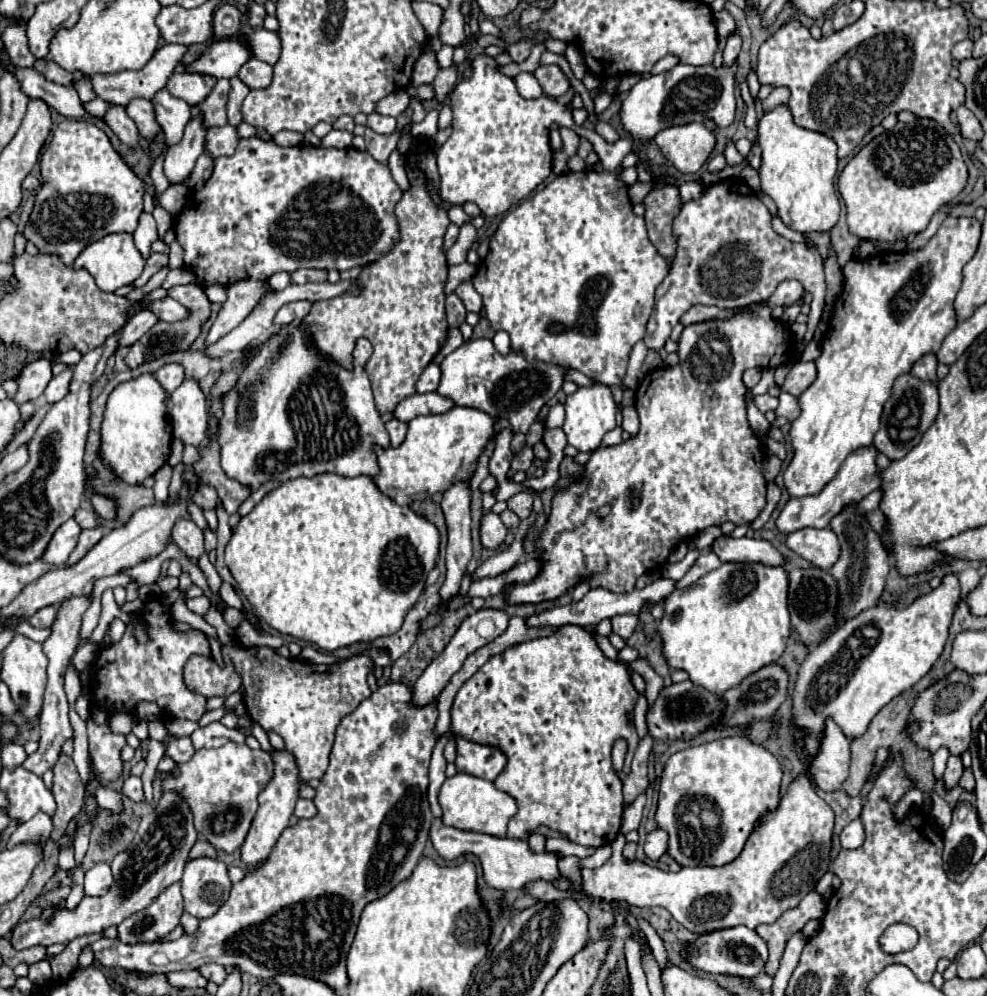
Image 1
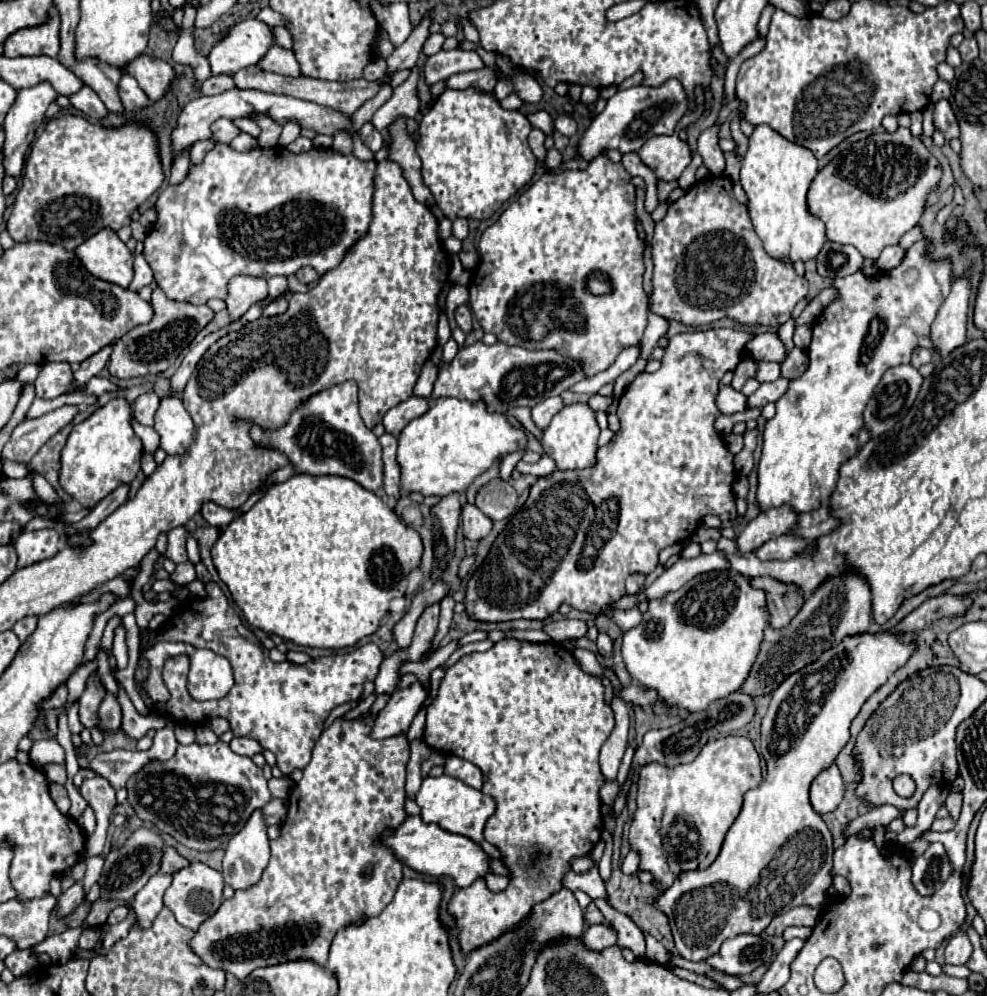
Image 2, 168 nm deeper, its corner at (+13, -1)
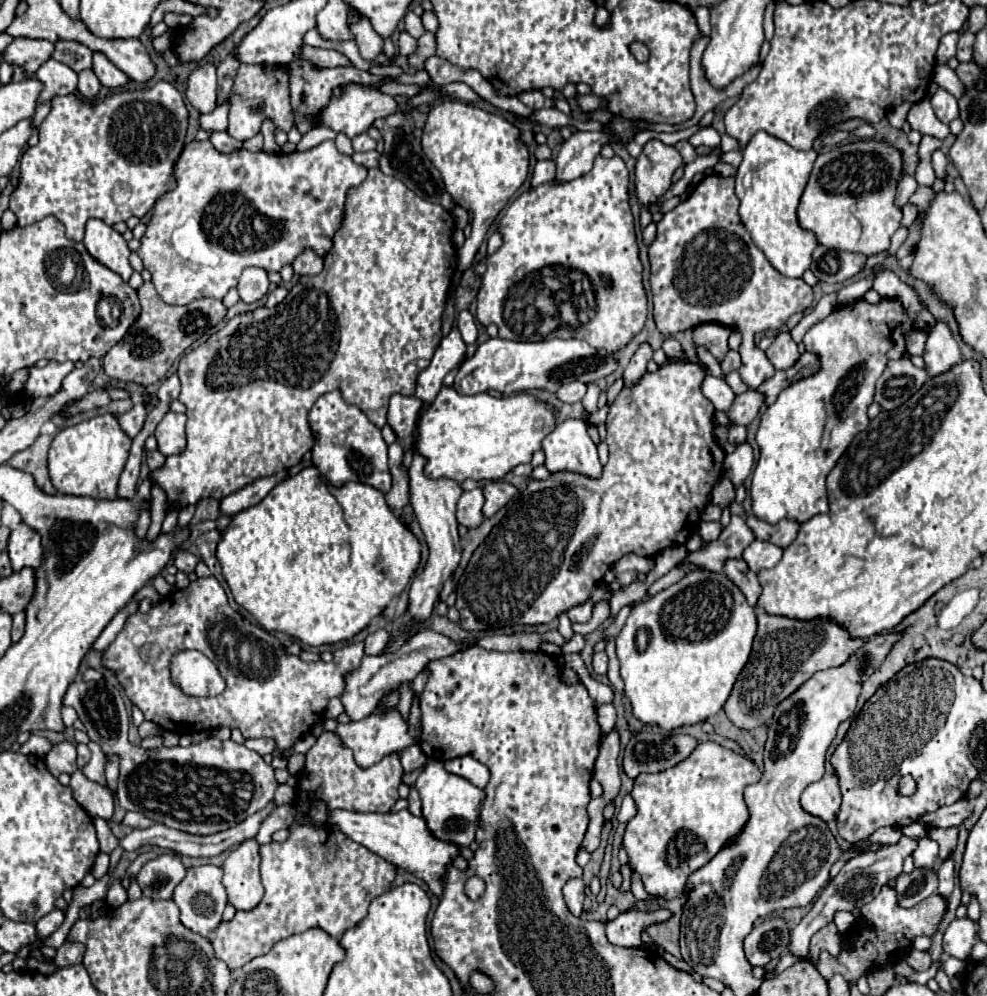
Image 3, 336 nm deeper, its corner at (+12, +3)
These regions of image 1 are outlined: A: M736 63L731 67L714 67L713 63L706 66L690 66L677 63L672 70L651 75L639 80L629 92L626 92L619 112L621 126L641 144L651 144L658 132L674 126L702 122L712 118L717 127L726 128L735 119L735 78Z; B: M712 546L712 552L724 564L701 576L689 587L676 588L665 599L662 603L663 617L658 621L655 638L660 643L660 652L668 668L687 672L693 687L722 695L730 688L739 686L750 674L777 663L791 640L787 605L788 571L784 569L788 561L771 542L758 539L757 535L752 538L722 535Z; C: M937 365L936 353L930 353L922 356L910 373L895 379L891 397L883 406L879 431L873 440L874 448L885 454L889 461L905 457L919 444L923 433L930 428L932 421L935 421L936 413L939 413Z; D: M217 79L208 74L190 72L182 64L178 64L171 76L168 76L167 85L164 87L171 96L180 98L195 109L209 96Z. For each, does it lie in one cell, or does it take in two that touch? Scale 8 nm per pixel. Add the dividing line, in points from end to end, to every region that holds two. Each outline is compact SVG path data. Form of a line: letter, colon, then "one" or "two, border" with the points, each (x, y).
A: one
B: two, border (724, 563), (726, 561), (757, 562), (764, 565), (781, 565), (783, 567)
C: two, border (909, 373), (920, 379), (931, 380), (937, 383)
D: one

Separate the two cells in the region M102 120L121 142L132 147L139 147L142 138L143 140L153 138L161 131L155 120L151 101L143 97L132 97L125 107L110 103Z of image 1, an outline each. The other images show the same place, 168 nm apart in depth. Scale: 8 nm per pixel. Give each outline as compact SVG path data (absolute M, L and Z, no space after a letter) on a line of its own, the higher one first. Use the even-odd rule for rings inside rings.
M132 97L125 106L129 118L136 124L143 140L153 138L161 127L156 123L155 112L152 111L151 101L143 97Z
M110 103L102 120L111 128L111 131L115 132L121 142L132 147L139 147L142 144L140 132L136 128L135 122L129 118L125 107Z

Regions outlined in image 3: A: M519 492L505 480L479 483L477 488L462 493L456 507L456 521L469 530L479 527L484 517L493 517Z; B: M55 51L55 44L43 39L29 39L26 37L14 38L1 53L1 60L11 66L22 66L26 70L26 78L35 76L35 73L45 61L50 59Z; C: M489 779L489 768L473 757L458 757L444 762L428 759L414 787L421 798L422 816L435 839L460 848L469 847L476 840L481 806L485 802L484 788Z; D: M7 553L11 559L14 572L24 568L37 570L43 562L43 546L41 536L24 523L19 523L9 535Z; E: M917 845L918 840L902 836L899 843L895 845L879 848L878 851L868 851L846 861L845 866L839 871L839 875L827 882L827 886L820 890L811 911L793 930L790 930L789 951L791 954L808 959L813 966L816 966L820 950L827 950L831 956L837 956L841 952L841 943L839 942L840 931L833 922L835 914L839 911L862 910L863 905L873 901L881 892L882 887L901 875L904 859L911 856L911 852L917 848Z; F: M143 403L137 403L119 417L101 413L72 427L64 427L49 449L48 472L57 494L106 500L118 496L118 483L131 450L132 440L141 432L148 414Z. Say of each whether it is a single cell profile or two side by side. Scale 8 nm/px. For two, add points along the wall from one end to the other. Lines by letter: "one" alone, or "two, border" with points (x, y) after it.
A: two, border (479, 485), (483, 495), (481, 512), (484, 516)
B: one
C: two, border (443, 762), (442, 764), (447, 770), (466, 778), (472, 784), (483, 789)
D: one
E: two, border (832, 922), (825, 924), (809, 940), (806, 957)
F: two, border (118, 417), (116, 419), (118, 426), (132, 439)

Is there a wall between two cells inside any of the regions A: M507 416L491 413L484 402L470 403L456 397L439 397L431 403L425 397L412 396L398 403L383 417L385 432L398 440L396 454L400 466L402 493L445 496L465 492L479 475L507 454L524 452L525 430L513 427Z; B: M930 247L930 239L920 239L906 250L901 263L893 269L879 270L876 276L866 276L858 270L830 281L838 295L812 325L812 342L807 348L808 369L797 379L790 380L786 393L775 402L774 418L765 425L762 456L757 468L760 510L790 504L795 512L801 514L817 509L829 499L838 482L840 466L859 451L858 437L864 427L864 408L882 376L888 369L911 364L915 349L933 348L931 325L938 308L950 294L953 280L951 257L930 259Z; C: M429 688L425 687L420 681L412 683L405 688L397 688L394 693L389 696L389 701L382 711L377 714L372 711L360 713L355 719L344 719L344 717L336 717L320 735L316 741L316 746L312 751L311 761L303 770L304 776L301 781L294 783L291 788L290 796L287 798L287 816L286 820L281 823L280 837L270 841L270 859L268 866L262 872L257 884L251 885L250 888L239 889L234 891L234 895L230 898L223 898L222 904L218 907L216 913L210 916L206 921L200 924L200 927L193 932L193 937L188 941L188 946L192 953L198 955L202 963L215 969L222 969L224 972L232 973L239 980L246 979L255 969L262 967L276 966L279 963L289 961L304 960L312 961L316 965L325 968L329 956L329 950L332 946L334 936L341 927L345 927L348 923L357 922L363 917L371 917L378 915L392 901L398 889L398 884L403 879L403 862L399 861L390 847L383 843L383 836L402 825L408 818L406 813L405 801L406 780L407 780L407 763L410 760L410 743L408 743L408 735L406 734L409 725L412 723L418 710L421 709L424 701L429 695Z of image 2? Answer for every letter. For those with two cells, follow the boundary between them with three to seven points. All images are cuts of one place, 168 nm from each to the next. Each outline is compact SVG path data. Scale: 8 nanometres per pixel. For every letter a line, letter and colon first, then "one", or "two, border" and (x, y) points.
A: two, border (432, 403), (422, 414), (410, 420), (401, 429), (397, 438)
B: one
C: two, border (377, 714), (373, 727), (370, 730), (372, 737), (381, 739), (400, 731), (405, 732)

